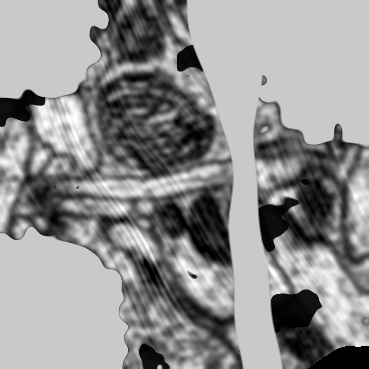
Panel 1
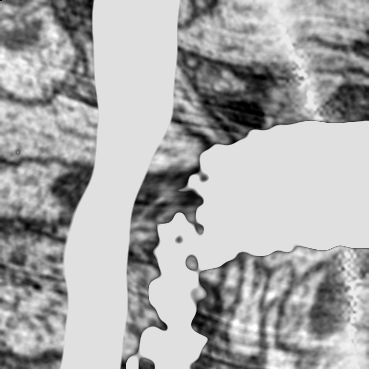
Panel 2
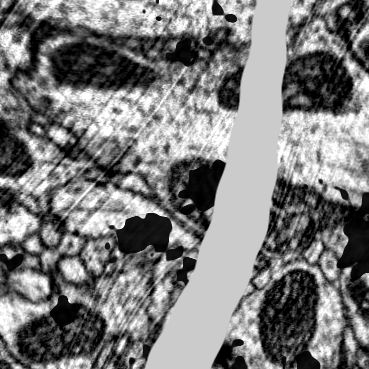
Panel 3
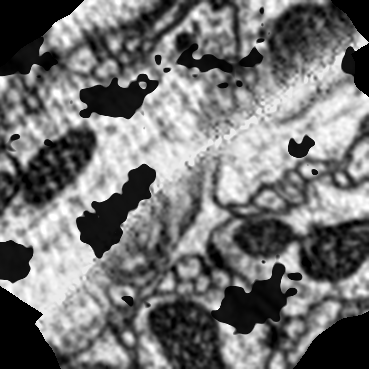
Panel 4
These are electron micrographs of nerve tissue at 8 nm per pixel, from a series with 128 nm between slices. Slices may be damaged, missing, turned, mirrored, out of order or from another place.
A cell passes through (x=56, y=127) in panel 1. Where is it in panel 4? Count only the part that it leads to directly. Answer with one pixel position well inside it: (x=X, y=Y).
(x=325, y=133)

